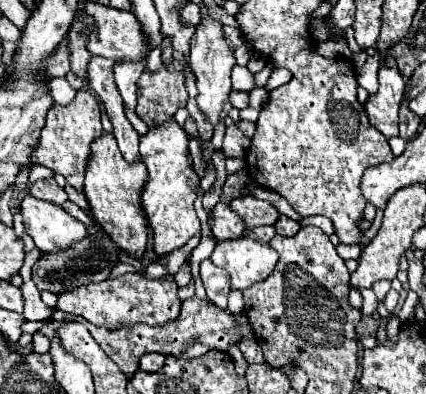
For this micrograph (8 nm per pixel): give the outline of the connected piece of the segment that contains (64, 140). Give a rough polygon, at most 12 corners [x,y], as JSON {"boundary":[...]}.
{"boundary":[[88,90],[46,114],[30,168],[50,166],[78,192],[90,146],[102,134],[100,106]]}

